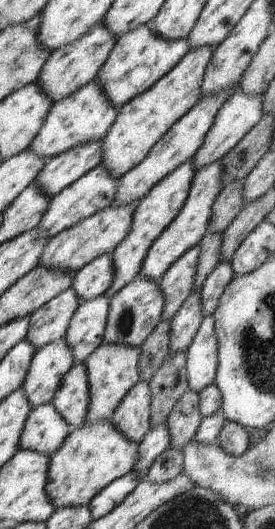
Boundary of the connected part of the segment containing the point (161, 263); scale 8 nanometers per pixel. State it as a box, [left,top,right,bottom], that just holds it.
[138,161,224,283]

